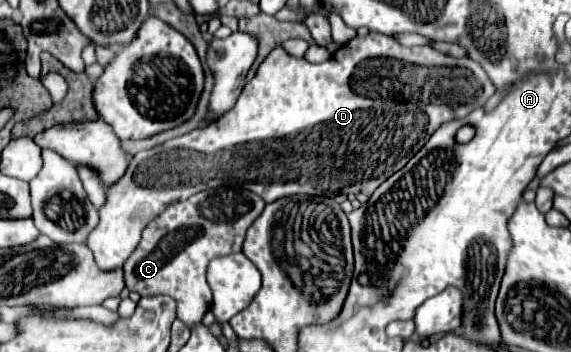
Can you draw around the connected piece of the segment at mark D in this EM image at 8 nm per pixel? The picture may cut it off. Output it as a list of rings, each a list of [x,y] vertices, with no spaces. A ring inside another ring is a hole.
[[[371,31],[365,37],[353,37],[341,45],[331,59],[317,65],[291,57],[283,47],[275,47],[259,65],[257,75],[243,87],[235,107],[225,117],[131,157],[123,179],[107,187],[105,205],[99,209],[99,225],[91,231],[87,247],[93,251],[101,269],[111,271],[123,267],[123,261],[135,251],[141,231],[151,219],[161,215],[159,205],[185,201],[207,187],[239,185],[257,193],[265,203],[299,193],[327,197],[347,195],[357,183],[367,185],[367,193],[371,193],[399,171],[427,143],[439,125],[467,117],[469,111],[483,107],[493,93],[495,85],[483,67],[469,57],[455,59],[433,47],[403,47],[383,33]]]

